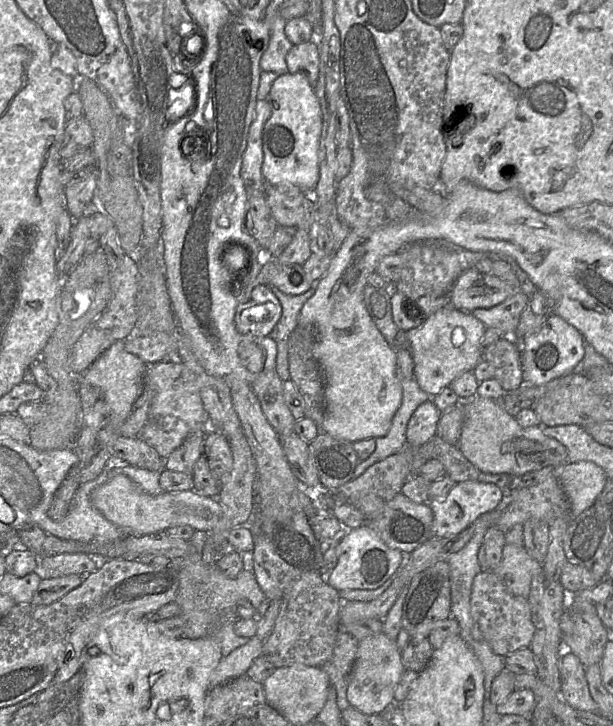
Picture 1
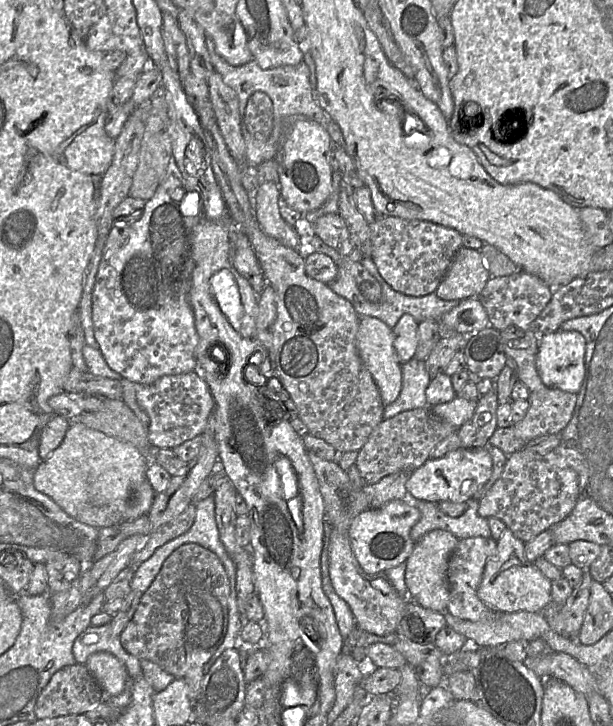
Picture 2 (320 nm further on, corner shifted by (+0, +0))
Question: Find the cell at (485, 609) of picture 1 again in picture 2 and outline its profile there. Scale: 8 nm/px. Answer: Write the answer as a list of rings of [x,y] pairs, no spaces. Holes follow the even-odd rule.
[[[478,536],[478,537],[459,539],[457,546],[450,555],[446,571],[447,583],[449,589],[447,612],[449,612],[451,615],[464,620],[479,621],[482,618],[486,618],[486,616],[490,615],[491,613],[502,613],[502,612],[491,611],[484,605],[484,603],[479,599],[477,595],[477,590],[482,580],[485,564],[487,560],[495,554],[496,547],[497,547],[496,541],[491,537],[485,538]]]

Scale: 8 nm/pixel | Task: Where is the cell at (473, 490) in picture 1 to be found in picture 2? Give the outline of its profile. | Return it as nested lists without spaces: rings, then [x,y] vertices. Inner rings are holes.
[[[487,447],[453,450],[443,457],[427,459],[415,469],[406,482],[407,492],[416,499],[429,502],[467,502],[492,474],[493,460]]]

